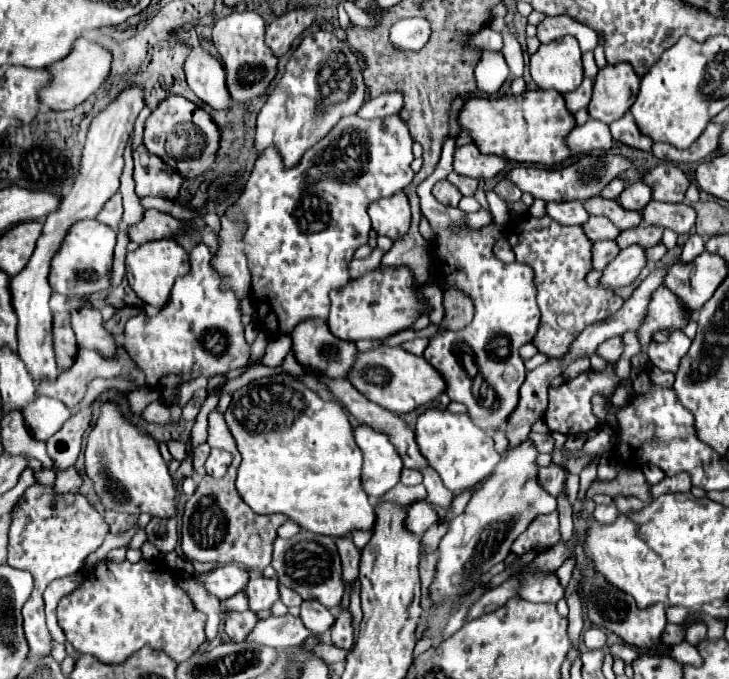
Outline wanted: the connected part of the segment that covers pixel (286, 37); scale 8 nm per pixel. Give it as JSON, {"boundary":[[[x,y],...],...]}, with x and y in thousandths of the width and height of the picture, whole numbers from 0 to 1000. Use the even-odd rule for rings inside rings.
{"boundary":[[[401,15],[384,27],[379,27],[365,41],[365,68],[373,74],[379,85],[387,85],[401,62],[431,32],[428,15]]]}

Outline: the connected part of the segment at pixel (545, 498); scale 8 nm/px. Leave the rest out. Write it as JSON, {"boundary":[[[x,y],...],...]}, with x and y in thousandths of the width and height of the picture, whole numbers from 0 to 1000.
{"boundary":[[[724,645],[711,657],[697,660],[691,677],[683,680],[680,692],[667,704],[661,719],[645,733],[639,751],[617,769],[612,789],[601,804],[601,834],[598,854],[590,863],[590,878],[595,887],[612,881],[612,890],[590,913],[582,937],[590,937],[601,948],[601,937],[615,916],[615,901],[623,887],[631,884],[631,872],[645,869],[645,863],[669,842],[678,831],[689,828],[700,816],[702,798],[724,778],[724,772],[741,760],[763,751],[763,733],[754,730],[738,704],[735,686],[738,663]]]}

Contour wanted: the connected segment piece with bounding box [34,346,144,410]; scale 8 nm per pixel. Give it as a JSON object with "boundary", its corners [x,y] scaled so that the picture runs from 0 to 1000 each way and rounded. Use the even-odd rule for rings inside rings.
{"boundary":[[[162,510],[162,518],[159,518],[159,527],[156,527],[156,530],[143,530],[143,527],[137,527],[132,518],[126,518],[126,515],[110,515],[110,518],[107,518],[107,527],[104,527],[104,536],[102,536],[96,545],[82,548],[74,563],[69,563],[69,560],[63,560],[63,557],[55,560],[55,566],[49,568],[49,583],[47,583],[47,589],[52,589],[55,583],[66,583],[66,586],[74,586],[74,589],[88,592],[93,604],[102,604],[104,595],[115,586],[118,571],[121,571],[121,566],[123,566],[129,557],[154,557],[154,554],[162,554],[162,551],[178,551],[187,563],[198,566],[198,554],[192,554],[192,545],[181,536],[181,530],[176,530],[176,521],[170,521],[170,515],[167,515],[165,510]]]}

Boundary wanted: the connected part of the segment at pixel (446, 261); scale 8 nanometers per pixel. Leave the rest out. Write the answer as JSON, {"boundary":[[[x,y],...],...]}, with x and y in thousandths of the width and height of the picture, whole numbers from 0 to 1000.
{"boundary":[[[612,203],[604,239],[593,259],[587,259],[573,274],[573,289],[579,315],[598,342],[593,377],[601,383],[615,421],[626,418],[634,430],[645,433],[653,459],[647,477],[636,486],[595,495],[582,515],[582,527],[606,551],[617,589],[636,595],[647,622],[664,636],[678,639],[680,633],[689,633],[711,595],[711,574],[722,554],[711,513],[722,504],[730,504],[738,486],[741,457],[735,448],[733,401],[713,386],[689,389],[675,374],[675,362],[683,351],[689,351],[689,339],[680,330],[672,330],[661,339],[642,339],[636,333],[634,309],[609,303],[595,292],[593,274],[620,253],[620,236],[623,203]]]}

